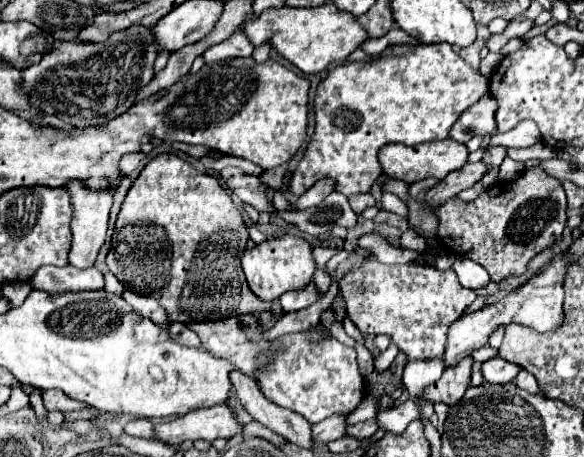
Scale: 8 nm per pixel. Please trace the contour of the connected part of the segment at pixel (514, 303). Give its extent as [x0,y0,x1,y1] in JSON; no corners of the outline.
[444,257,568,367]

